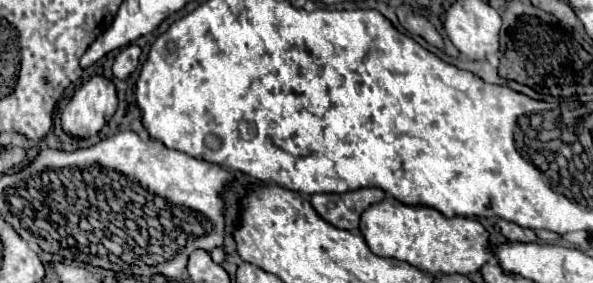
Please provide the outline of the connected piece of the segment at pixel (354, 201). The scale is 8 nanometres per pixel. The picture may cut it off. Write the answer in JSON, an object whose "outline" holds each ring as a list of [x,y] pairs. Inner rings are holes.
{"outline":[[[357,189],[349,193],[323,193],[311,195],[311,205],[315,211],[339,229],[353,231],[359,227],[359,215],[373,203],[379,203],[385,197],[381,189]]]}

